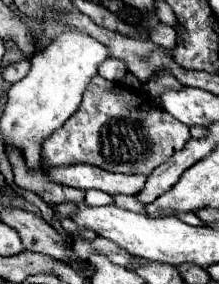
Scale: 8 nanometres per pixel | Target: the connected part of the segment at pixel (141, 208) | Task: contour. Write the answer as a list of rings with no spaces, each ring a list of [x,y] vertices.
[[[114,196],[116,198],[116,206],[138,212],[138,214],[146,214],[146,204],[138,202],[136,196]]]

